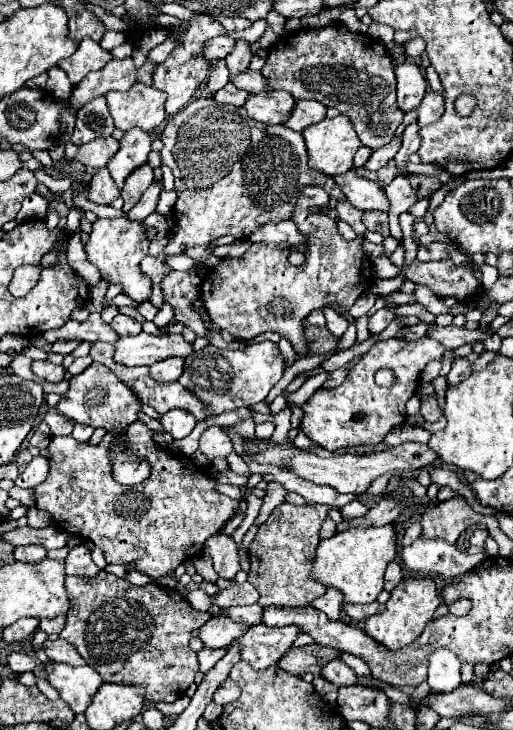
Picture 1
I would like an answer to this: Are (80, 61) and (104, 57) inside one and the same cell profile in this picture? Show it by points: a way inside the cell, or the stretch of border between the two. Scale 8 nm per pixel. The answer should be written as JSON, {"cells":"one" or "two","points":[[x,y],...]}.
{"cells":"one","points":[[90,51]]}

